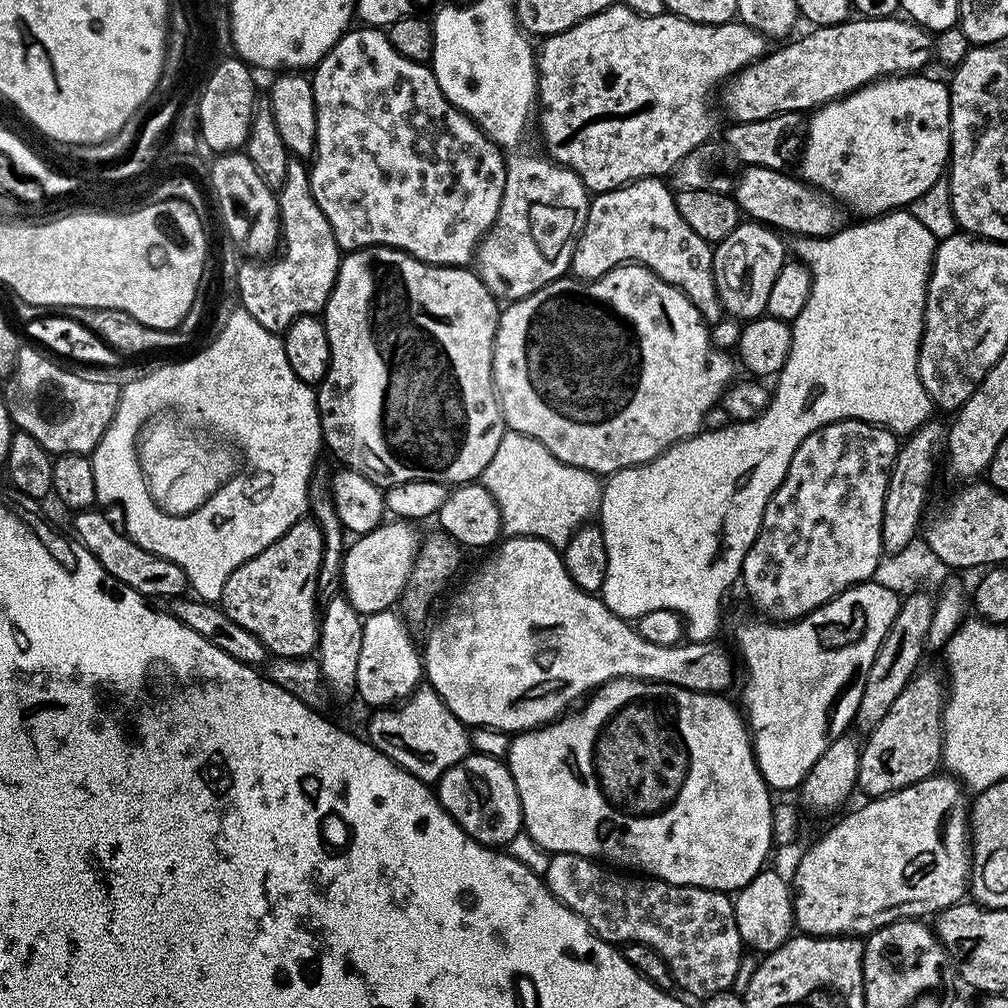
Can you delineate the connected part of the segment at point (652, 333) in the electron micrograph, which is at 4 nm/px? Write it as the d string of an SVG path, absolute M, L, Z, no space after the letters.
M622 264L619 268L609 270L605 276L599 276L597 280L575 278L551 280L534 294L511 301L500 313L492 351L492 382L496 386L496 398L500 401L500 413L504 415L505 425L511 431L521 432L542 442L542 446L546 446L546 450L550 450L550 454L554 454L554 458L558 458L563 464L578 466L587 472L611 474L623 468L648 464L673 444L689 440L691 436L701 431L705 427L707 412L718 404L724 391L737 375L735 374L736 368L738 372L737 361L731 355L728 357L722 349L712 345L707 327L709 328L709 325L699 310L692 305L689 296L679 292L674 286L654 275L650 269L643 268L641 264Z

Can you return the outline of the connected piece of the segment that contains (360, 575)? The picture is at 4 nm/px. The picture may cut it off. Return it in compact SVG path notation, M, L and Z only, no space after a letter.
M399 518L389 519L381 523L373 532L364 536L356 536L344 556L344 588L343 595L347 596L354 610L361 617L375 612L387 612L392 604L401 599L408 580L412 576L412 567L416 554L420 550L421 533L416 533L415 523Z

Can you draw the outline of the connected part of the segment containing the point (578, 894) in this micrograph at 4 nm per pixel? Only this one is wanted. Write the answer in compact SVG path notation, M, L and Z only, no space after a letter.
M573 852L549 855L548 868L542 876L556 899L561 900L571 912L582 917L598 938L613 946L645 944L658 950L658 954L662 954L662 958L670 966L675 987L681 988L681 993L689 992L692 996L707 998L729 991L735 985L732 983L740 972L740 955L746 952L746 945L738 934L736 905L729 893L718 892L714 888L667 884L665 880L657 880L647 874L613 870L595 859Z

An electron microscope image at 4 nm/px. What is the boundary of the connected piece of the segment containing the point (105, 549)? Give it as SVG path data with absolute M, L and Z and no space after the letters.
M80 510L75 513L76 532L79 543L83 544L93 556L100 560L111 576L120 584L130 586L141 596L172 596L180 598L189 591L188 576L184 573L183 564L175 564L169 560L163 560L161 556L155 556L153 552L147 552L142 546L138 546L119 527L116 528L97 510Z

